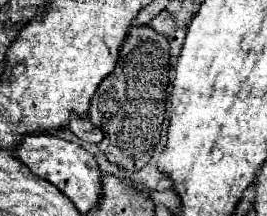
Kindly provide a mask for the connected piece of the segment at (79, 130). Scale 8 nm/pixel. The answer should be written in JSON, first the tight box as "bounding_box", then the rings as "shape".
{"bounding_box":[70,115,104,143],"shape":[[[72,115],[70,131],[72,131],[78,139],[84,139],[84,141],[88,141],[88,143],[100,143],[102,137],[104,137],[98,127],[94,127],[86,117],[78,117],[78,115]]]}

